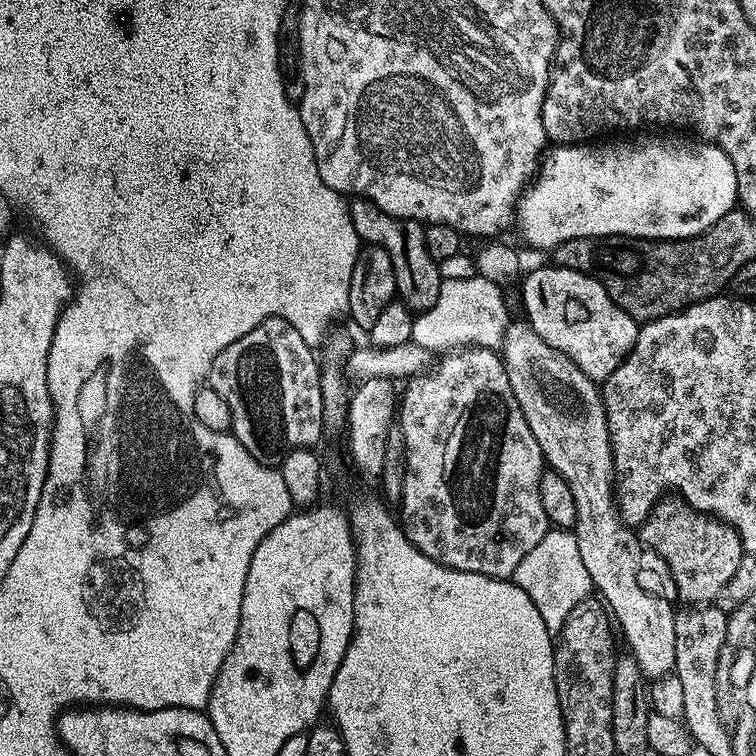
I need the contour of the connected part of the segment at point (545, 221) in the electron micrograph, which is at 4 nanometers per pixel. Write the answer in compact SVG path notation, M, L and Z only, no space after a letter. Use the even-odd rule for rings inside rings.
M648 140L645 144L600 143L604 142L591 146L587 143L556 146L543 157L534 183L518 202L518 228L520 224L526 243L551 250L570 238L587 236L690 240L737 207L734 166L726 153L711 142L675 144L672 140Z

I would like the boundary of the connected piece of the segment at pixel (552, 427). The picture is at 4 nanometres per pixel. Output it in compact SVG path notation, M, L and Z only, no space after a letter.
M527 322L509 323L502 345L502 359L506 378L510 378L510 390L514 390L518 406L522 406L522 414L526 418L526 426L530 426L530 434L538 438L545 465L551 471L562 474L574 494L574 506L578 510L574 531L578 551L586 566L586 574L590 574L595 591L602 597L618 625L619 635L622 640L624 635L624 640L628 643L627 651L636 659L636 664L645 677L659 678L669 675L676 666L674 622L677 609L672 608L672 600L677 599L676 587L666 562L662 562L654 549L647 548L633 529L627 528L620 521L620 513L616 511L612 443L608 437L604 397L597 381L582 374L582 370L578 370L578 366L574 366L574 362L570 362L566 354L542 342L542 338L534 334Z

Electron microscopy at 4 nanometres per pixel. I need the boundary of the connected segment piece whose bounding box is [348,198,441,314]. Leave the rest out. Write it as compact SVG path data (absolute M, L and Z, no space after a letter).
M363 198L353 199L349 203L348 213L361 241L379 242L390 254L390 262L394 262L396 295L399 303L412 309L416 314L434 306L434 302L438 302L438 290L440 289L440 266L434 258L430 258L430 253L426 250L425 225L419 220L403 220L386 214L386 210L374 206L374 202Z

